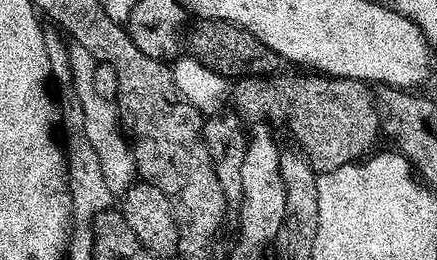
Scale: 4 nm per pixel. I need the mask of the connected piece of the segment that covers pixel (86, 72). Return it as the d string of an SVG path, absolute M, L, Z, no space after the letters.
M71 42L70 52L70 82L74 95L78 98L80 118L82 120L81 134L88 141L88 145L94 151L94 158L100 161L100 177L106 183L106 191L118 191L124 193L136 179L134 166L134 152L122 130L122 124L118 118L118 109L113 99L105 99L96 91L93 84L96 69L99 63L93 59L92 54L84 49L83 45Z

